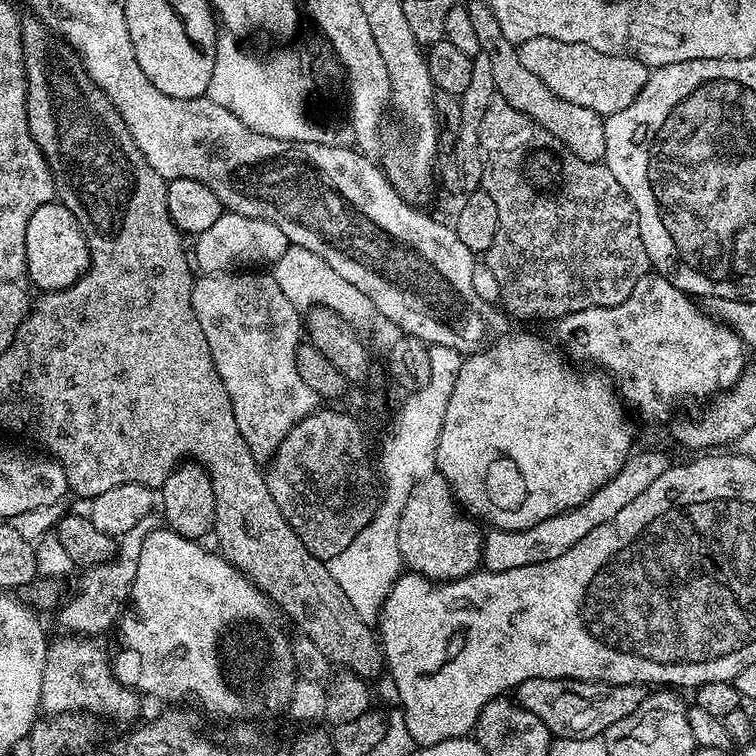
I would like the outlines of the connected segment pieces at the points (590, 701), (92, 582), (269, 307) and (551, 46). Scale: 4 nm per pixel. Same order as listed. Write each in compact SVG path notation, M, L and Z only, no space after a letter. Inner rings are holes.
M537 676L514 689L516 703L530 710L530 714L538 714L553 737L562 740L601 737L614 723L634 714L647 695L647 687L642 684L606 684L593 680L555 680Z
M155 515L142 518L131 530L126 530L124 536L119 537L115 556L104 564L94 564L87 569L88 572L80 580L76 593L65 599L59 605L60 620L65 629L76 634L99 635L120 616L120 600L127 601L132 595L134 574L138 570L138 554L142 554L142 542L158 526ZM68 600L68 601L67 601Z
M229 270L201 275L193 283L192 301L202 334L206 334L206 342L210 342L210 354L222 378L222 386L226 386L226 394L232 399L234 422L238 422L238 430L242 430L250 454L258 461L267 462L278 446L282 446L282 438L286 438L290 429L321 407L322 399L302 382L295 365L295 352L302 343L301 309L286 298L272 274L263 276L262 273L260 270Z
M530 38L516 48L518 58L530 74L538 74L542 82L566 102L574 102L574 106L586 106L586 110L597 112L599 116L610 117L618 114L618 110L626 110L634 98L646 86L648 65L632 56L615 56L594 50L590 46L582 46L574 42L558 42L558 38Z

